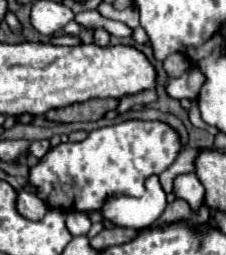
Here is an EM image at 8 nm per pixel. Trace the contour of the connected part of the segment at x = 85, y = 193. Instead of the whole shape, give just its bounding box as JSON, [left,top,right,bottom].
[29,121,179,211]

